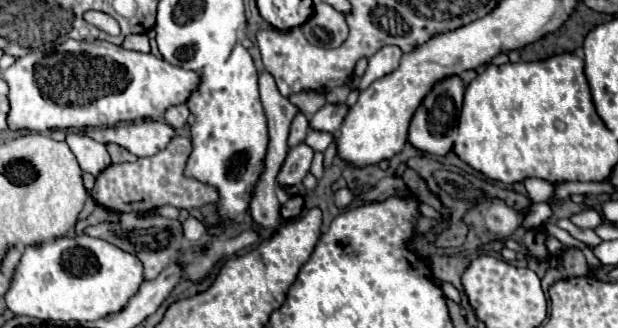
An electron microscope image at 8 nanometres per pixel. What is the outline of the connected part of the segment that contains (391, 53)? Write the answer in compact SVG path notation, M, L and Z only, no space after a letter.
M386 45L382 47L374 57L370 57L370 63L368 63L368 69L364 73L364 77L360 79L360 85L357 86L359 90L364 90L372 81L392 73L398 63L400 63L400 57L402 57L402 51L398 47L392 47L392 45Z

